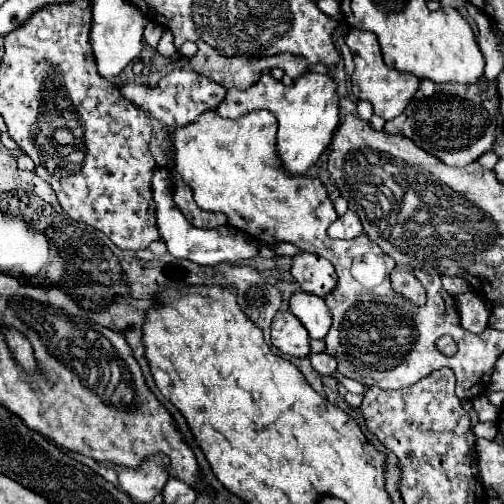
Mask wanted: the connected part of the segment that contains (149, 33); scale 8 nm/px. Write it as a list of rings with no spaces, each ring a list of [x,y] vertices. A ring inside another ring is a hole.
[[[150,21],[150,23],[146,25],[146,31],[144,31],[144,41],[148,43],[150,49],[154,49],[154,47],[158,45],[160,35],[162,35],[162,27],[160,27],[158,23],[152,23],[152,21]]]

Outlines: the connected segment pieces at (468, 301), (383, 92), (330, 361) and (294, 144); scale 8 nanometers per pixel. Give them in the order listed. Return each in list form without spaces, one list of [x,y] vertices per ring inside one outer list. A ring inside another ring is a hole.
[[[474,291],[462,293],[456,299],[458,311],[462,317],[462,327],[470,333],[482,333],[488,327],[490,317],[490,305]]]
[[[350,29],[346,35],[346,45],[350,47],[354,55],[354,75],[352,75],[352,93],[360,101],[368,101],[374,107],[374,115],[380,115],[382,119],[394,119],[398,113],[406,109],[414,93],[418,91],[420,81],[414,79],[414,75],[398,75],[398,71],[386,67],[380,51],[380,43],[374,33],[370,31],[360,31],[360,29]]]
[[[314,353],[314,355],[310,355],[310,361],[312,361],[312,367],[320,375],[332,375],[332,371],[336,371],[336,361],[328,353]]]
[[[264,73],[250,89],[230,89],[224,101],[218,105],[218,115],[224,119],[237,119],[256,109],[266,109],[278,119],[278,155],[284,171],[292,175],[304,175],[312,167],[332,139],[338,117],[338,85],[332,73],[304,73],[294,79],[292,85],[284,85],[270,73]]]

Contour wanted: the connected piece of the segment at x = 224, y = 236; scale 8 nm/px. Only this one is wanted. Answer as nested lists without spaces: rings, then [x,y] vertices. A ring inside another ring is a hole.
[[[156,167],[154,169],[154,177],[152,177],[152,193],[154,193],[154,201],[156,201],[156,219],[158,219],[158,231],[170,251],[170,255],[174,257],[182,257],[188,259],[192,263],[198,265],[218,265],[218,263],[240,263],[246,259],[252,259],[258,255],[258,247],[260,243],[254,241],[252,237],[248,237],[242,231],[234,231],[232,227],[224,225],[220,229],[214,231],[202,231],[194,225],[188,223],[188,219],[182,215],[182,211],[178,211],[178,207],[172,201],[172,189],[170,189],[170,181],[168,181],[168,169],[166,167]]]

